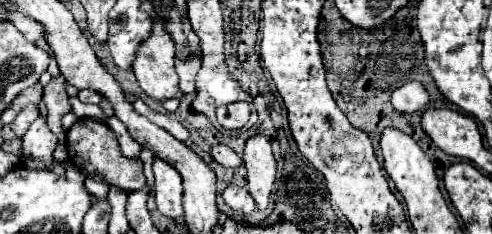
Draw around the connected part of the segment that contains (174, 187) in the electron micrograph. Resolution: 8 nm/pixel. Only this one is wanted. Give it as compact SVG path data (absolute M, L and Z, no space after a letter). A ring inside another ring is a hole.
M154 158L152 164L154 178L156 178L156 204L158 210L168 218L182 216L182 180L176 168L166 164L160 158Z

